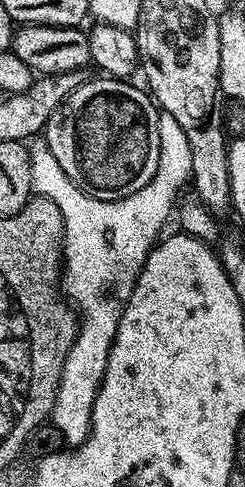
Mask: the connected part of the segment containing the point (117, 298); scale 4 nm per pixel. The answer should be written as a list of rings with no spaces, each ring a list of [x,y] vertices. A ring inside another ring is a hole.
[[[160,117],[159,159],[153,180],[149,180],[145,188],[133,192],[133,196],[110,202],[97,200],[79,190],[77,184],[65,176],[53,152],[49,152],[46,141],[32,141],[29,149],[31,189],[38,197],[53,200],[63,217],[61,290],[81,319],[76,338],[65,356],[49,419],[60,430],[66,445],[74,448],[91,435],[93,404],[103,383],[124,305],[139,278],[139,271],[143,269],[143,261],[151,255],[152,246],[160,241],[164,233],[163,225],[176,209],[179,189],[188,185],[191,157],[189,144],[183,141],[181,128],[173,119]]]

